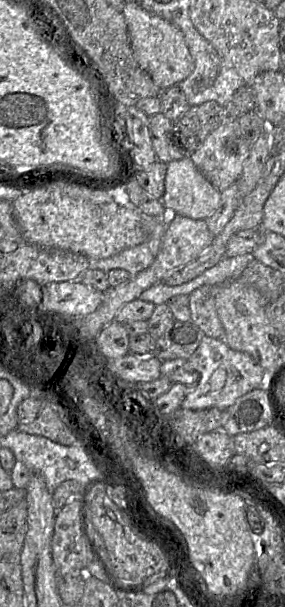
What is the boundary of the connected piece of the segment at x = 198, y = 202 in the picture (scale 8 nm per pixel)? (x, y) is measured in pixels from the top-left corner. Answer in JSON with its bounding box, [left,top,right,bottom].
[161,156,220,219]

